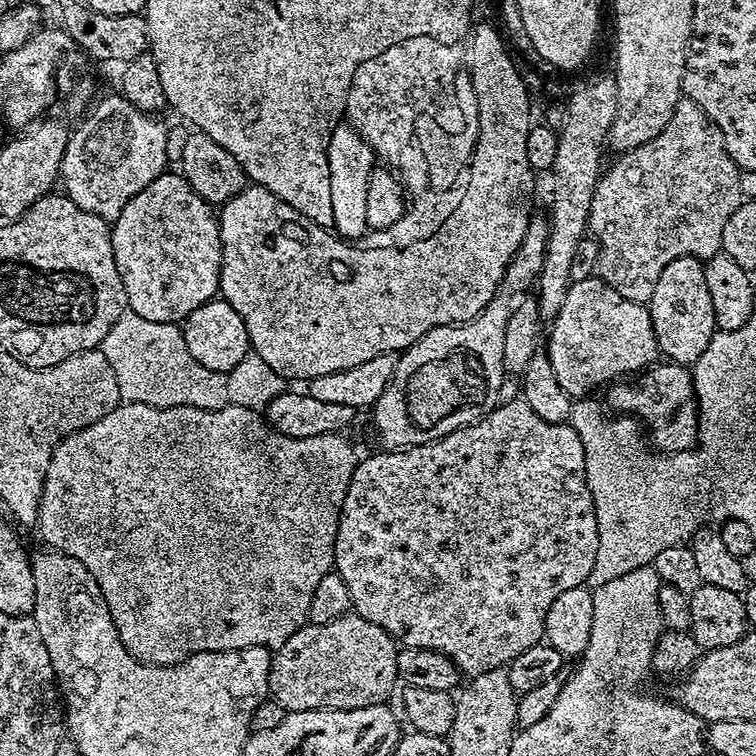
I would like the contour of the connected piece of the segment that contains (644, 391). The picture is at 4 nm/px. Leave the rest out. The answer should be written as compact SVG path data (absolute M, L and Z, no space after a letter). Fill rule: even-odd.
M656 362L638 371L631 378L620 378L608 389L607 407L613 413L623 414L653 424L651 443L665 454L687 452L696 447L700 435L700 418L694 395L694 376L685 365ZM673 420L676 424L668 424ZM656 443L656 444L655 444Z

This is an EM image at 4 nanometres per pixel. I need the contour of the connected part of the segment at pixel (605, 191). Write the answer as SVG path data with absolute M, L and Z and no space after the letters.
M681 98L676 103L670 122L655 136L637 148L619 153L612 165L596 182L590 202L588 232L600 246L596 272L624 299L647 305L658 274L674 258L694 256L703 262L722 251L722 230L730 222L730 214L742 203L740 195L741 169L726 150L722 130L704 113L702 106Z

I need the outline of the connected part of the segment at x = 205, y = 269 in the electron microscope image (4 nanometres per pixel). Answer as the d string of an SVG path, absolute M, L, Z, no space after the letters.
M172 170L164 171L158 178L154 178L154 182L150 182L150 186L146 186L138 194L134 194L134 198L130 198L130 202L126 202L126 210L122 210L122 214L118 214L118 218L111 225L111 229L114 262L118 266L118 274L122 278L122 286L126 290L127 311L138 314L138 318L146 318L150 322L180 324L190 314L194 314L194 310L198 310L198 306L202 306L207 300L213 299L220 291L220 222L213 205L207 204L188 185L184 175L173 172Z

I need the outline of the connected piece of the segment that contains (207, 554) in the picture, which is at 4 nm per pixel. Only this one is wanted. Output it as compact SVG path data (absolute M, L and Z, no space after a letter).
M121 402L114 410L110 410L110 414L98 418L98 422L94 422L77 432L72 432L66 439L60 441L50 458L50 466L46 470L46 478L44 479L42 494L40 495L40 512L34 521L34 528L40 531L40 536L48 543L45 545L49 549L64 552L70 558L78 558L78 562L82 562L82 566L86 566L86 570L90 570L90 574L98 582L98 586L106 598L106 606L110 610L110 618L118 630L118 638L122 642L122 646L126 646L126 650L135 660L140 660L143 664L177 664L185 660L186 657L193 656L199 652L225 652L226 650L242 650L250 646L275 650L283 646L286 638L290 638L290 634L294 634L299 628L304 627L308 620L310 598L313 597L315 587L318 586L318 582L322 582L324 575L333 571L334 568L332 559L334 558L336 531L340 521L340 507L346 498L346 490L350 486L350 478L354 474L358 463L358 455L356 456L355 450L343 440L344 438L340 434L311 436L310 438L290 438L277 432L275 427L269 424L267 419L257 409L238 406L237 404L227 404L222 410L198 410L194 406L155 408L145 404Z

